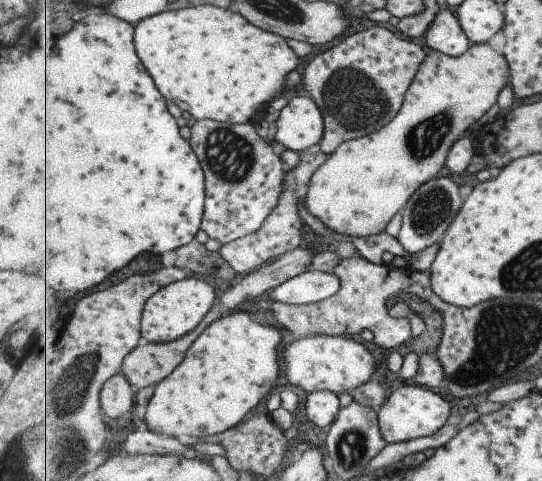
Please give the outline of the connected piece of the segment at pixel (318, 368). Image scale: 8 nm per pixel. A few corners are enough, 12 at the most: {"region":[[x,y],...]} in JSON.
{"region":[[345,335],[284,347],[286,379],[309,394],[351,394],[379,363]]}

